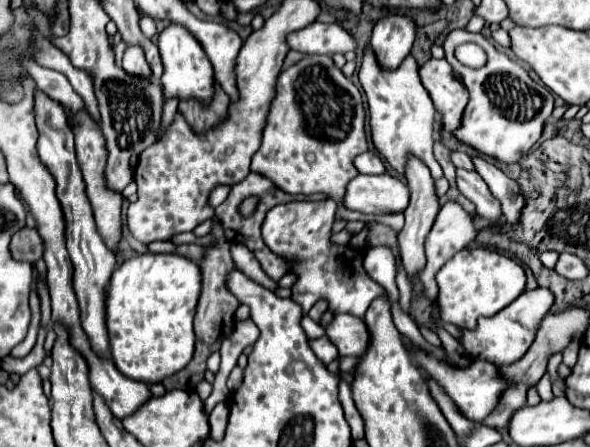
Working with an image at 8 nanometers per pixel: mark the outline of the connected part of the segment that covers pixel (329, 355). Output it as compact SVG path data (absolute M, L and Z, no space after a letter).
M327 336L317 338L317 340L311 340L309 346L311 346L311 350L315 352L315 356L317 356L323 364L329 364L329 362L333 362L333 360L339 356L337 348L333 348L333 344L331 344L331 340L329 340Z

